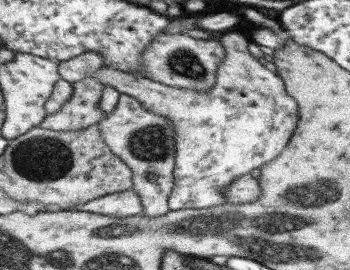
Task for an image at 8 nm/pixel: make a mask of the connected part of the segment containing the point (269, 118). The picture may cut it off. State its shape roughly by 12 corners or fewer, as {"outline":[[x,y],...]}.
{"outline":[[247,35],[218,36],[202,91],[102,65],[98,83],[174,128],[170,211],[224,186],[290,139],[298,111]]}

